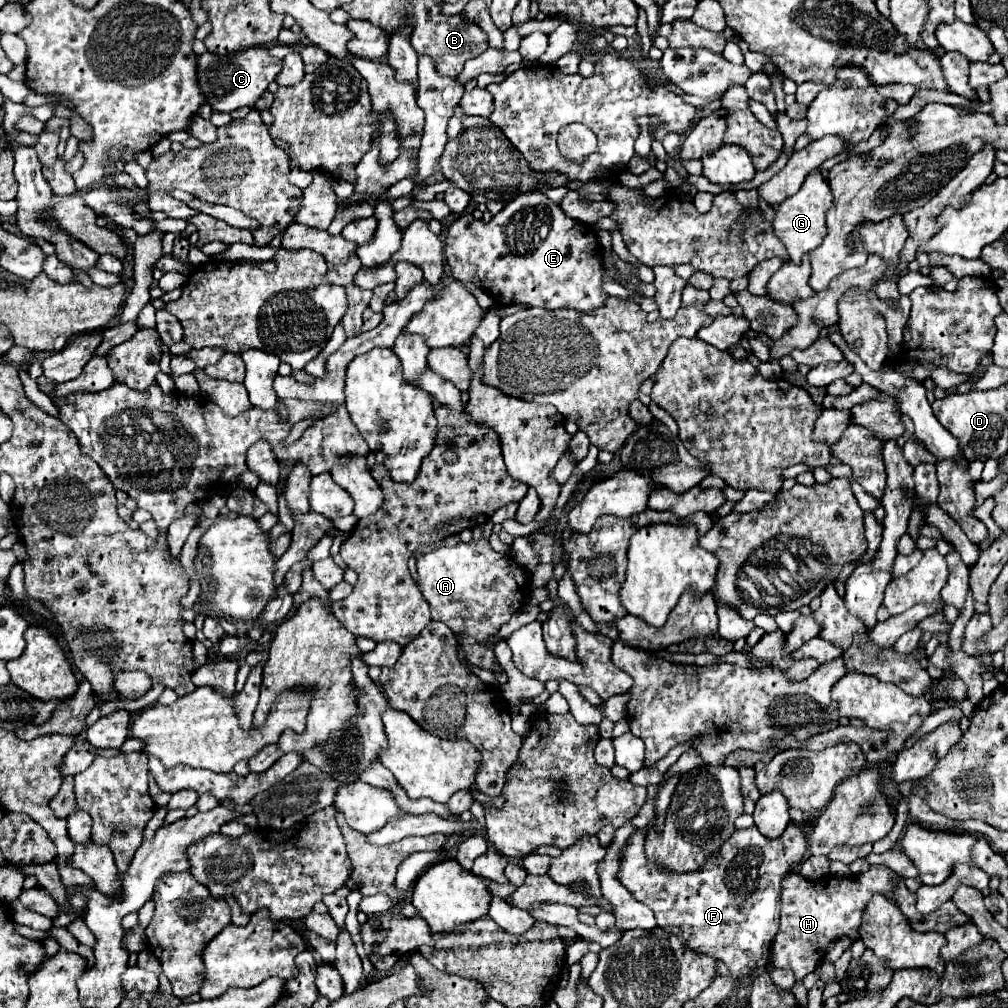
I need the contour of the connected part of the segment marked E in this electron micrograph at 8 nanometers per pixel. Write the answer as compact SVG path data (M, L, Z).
M542 192L516 196L488 224L474 220L472 214L458 216L446 234L446 260L457 281L474 282L498 306L502 302L504 306L524 304L526 308L548 310L572 308L584 314L594 314L608 300L608 294L602 288L606 270L602 262L602 250L596 240L596 228L568 218L562 208Z

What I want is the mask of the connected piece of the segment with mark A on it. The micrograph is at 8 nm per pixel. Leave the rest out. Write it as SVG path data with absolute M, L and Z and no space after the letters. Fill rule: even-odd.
M486 538L478 542L442 546L430 554L422 554L418 556L416 566L420 590L430 604L432 620L444 622L462 636L462 646L470 664L478 668L500 670L494 650L484 646L484 642L492 640L500 626L524 606L524 596L528 590L526 572L512 560L510 554L494 552Z

